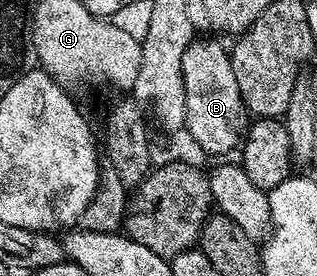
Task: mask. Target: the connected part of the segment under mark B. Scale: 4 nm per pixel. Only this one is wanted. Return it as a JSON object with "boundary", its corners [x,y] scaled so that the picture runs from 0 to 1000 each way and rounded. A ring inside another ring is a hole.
{"boundary":[[[628,134],[577,192],[574,279],[587,315],[584,467],[653,554],[703,562],[763,514],[785,417],[748,304],[726,188],[672,134]]]}

